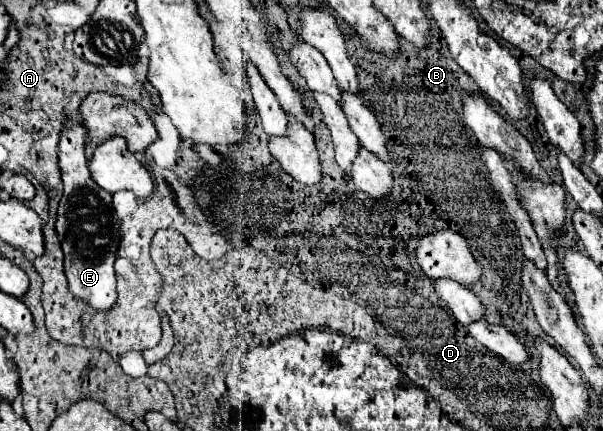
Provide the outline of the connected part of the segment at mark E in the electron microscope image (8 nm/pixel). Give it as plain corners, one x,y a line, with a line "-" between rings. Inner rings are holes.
64,121
64,127
58,145
64,195
56,219
56,233
64,251
64,273
68,289
76,299
82,299
96,311
108,311
116,303
114,261
120,245
118,217
112,209
112,195
98,187
90,177
84,151
86,131
78,121

